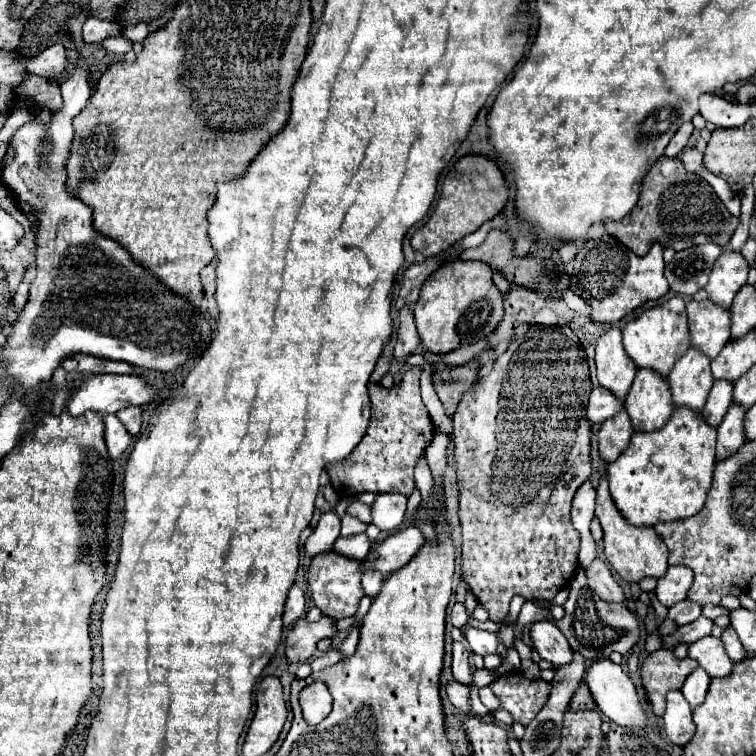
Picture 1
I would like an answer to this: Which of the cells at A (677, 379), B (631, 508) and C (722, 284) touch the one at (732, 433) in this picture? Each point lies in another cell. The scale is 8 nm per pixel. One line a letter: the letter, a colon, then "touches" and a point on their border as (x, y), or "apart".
A: apart
B: touches (715, 444)
C: apart

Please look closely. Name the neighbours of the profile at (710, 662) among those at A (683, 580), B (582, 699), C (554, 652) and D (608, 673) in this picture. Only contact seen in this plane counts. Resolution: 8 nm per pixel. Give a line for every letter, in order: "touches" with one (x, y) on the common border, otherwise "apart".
A: apart
B: apart
C: apart
D: apart

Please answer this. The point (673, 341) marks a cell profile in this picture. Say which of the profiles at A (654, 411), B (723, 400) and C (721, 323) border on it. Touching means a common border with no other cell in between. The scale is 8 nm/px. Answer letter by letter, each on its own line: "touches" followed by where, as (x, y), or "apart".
A: touches (653, 371)
B: apart
C: touches (687, 322)

